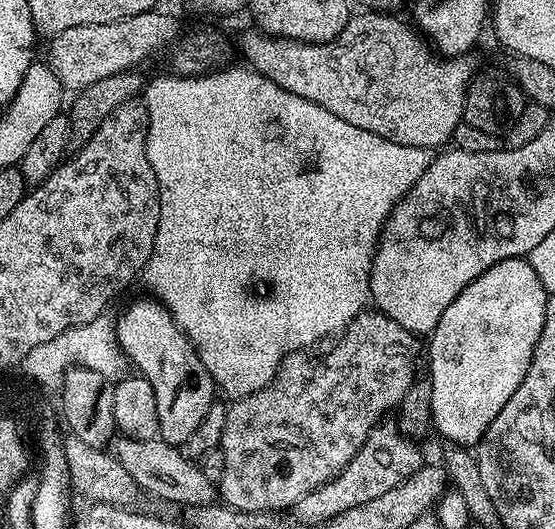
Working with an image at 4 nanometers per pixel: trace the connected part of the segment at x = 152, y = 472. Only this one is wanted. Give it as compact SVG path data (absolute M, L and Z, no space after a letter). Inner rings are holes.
M118 438L113 441L112 455L132 474L143 493L151 492L158 500L167 500L170 504L193 506L212 504L216 500L215 481L202 473L201 467L187 456L181 447L168 444L159 438L156 440L127 440Z

